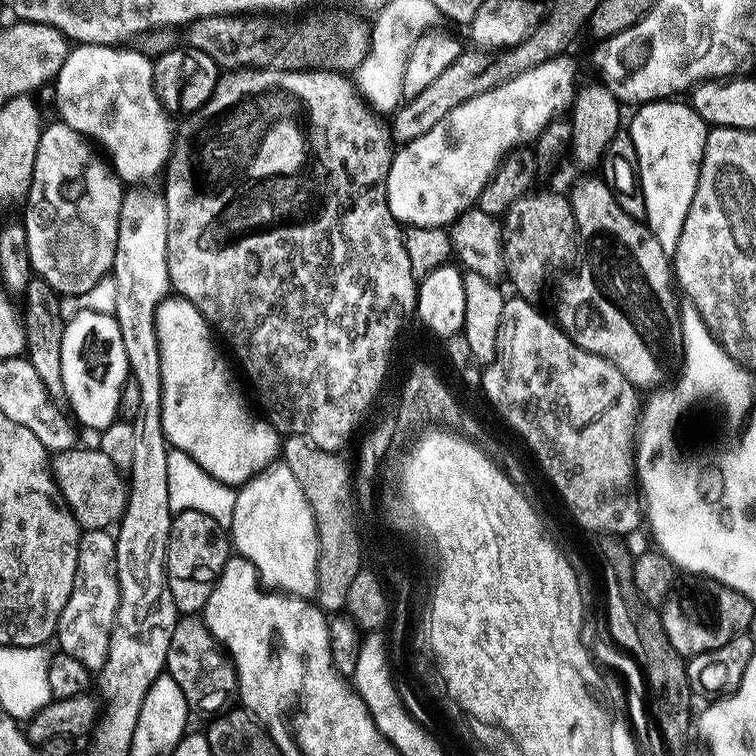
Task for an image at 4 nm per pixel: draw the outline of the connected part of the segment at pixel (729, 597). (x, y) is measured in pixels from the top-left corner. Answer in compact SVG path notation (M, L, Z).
M681 579L673 587L672 593L664 599L662 607L666 609L666 614L660 614L662 620L668 620L664 628L666 638L670 638L674 650L678 650L680 656L691 658L698 654L713 652L726 646L726 642L730 642L736 636L747 633L748 627L754 623L753 601L717 580L684 579Z

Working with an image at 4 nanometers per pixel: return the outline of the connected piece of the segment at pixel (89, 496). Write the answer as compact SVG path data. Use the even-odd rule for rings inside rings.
M77 446L68 448L65 452L52 452L50 467L52 479L56 481L56 492L72 511L72 517L81 529L89 533L99 528L108 530L124 515L128 503L128 488L120 478L121 471L114 466L114 462L110 462L110 458L106 458L99 447Z

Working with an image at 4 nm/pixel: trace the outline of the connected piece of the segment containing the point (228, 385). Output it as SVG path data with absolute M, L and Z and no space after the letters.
M165 298L165 300L155 305L156 310L156 337L158 338L158 346L160 347L160 365L162 366L162 430L164 437L168 439L169 445L173 449L177 448L177 453L188 456L194 462L198 462L198 466L202 466L202 470L206 470L216 480L221 480L229 486L244 486L250 480L261 475L273 463L271 462L282 448L282 436L277 432L267 419L255 416L254 413L248 412L248 404L244 401L244 396L240 393L240 384L232 377L232 372L228 369L228 364L224 361L222 353L216 349L216 344L212 341L214 337L213 329L207 320L199 312L198 309L188 300L183 298Z

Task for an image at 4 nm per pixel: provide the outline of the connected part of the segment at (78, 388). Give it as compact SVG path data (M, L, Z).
M85 310L65 323L62 338L62 382L64 383L62 396L63 399L68 399L73 412L71 415L77 421L80 419L86 427L96 428L95 430L103 430L117 423L120 395L124 389L124 382L129 379L129 376L126 346L122 346L122 330L118 326L115 315Z

